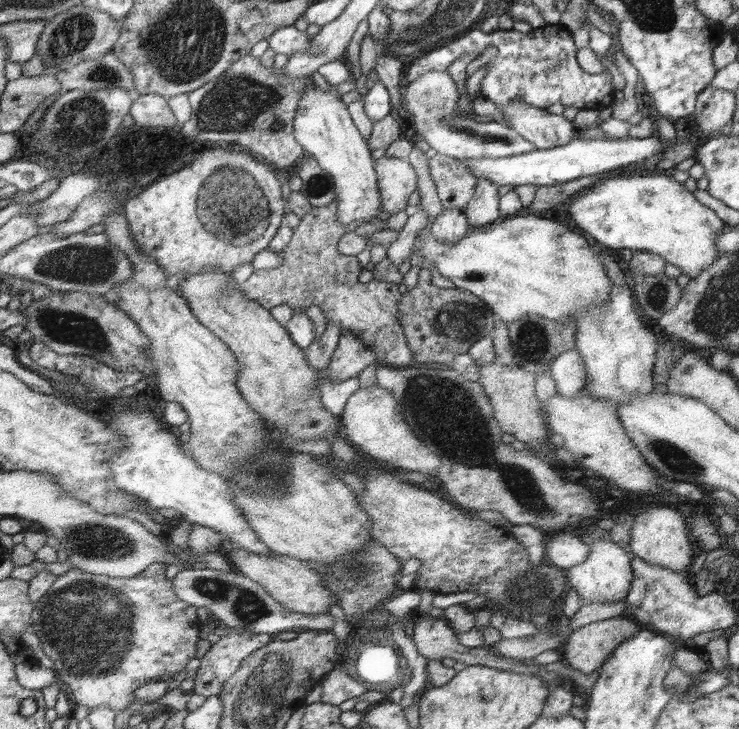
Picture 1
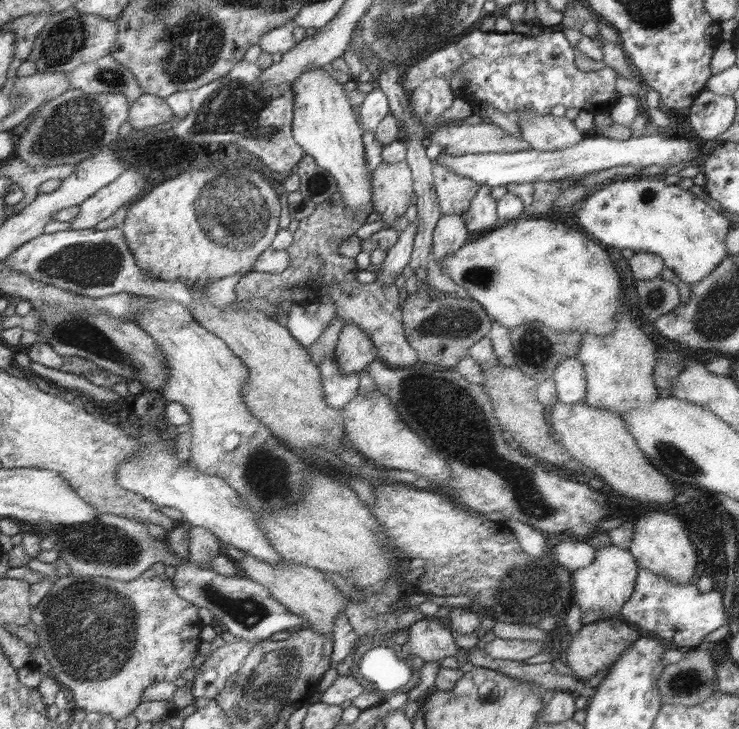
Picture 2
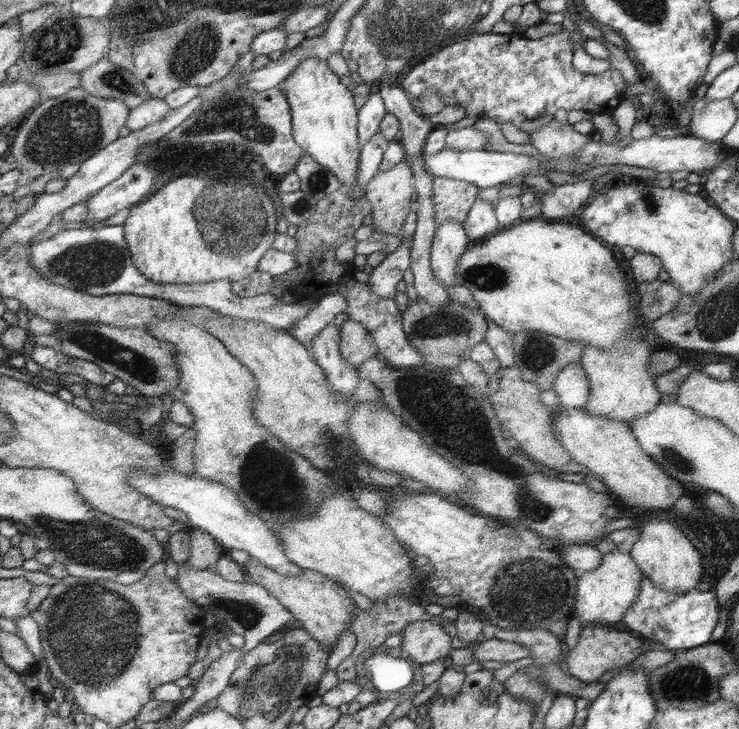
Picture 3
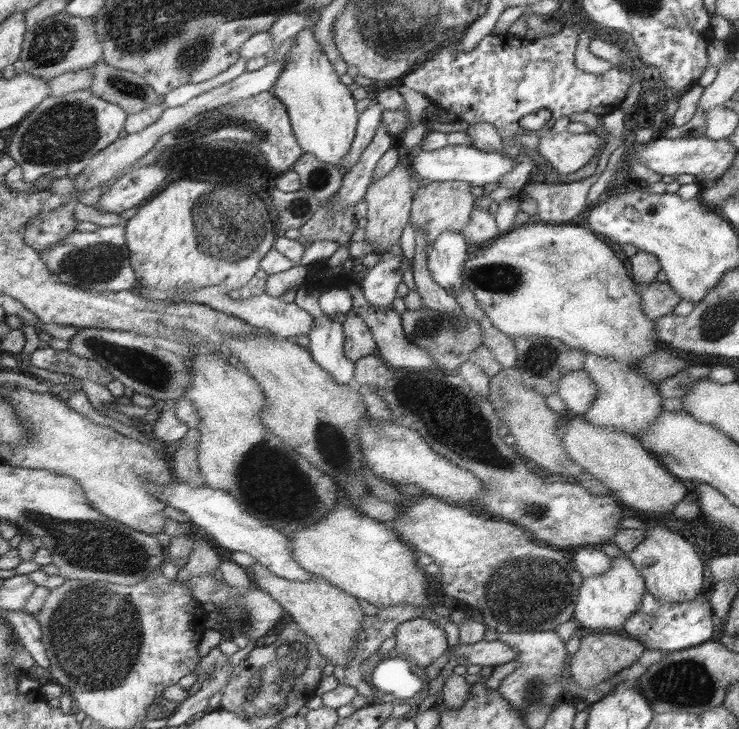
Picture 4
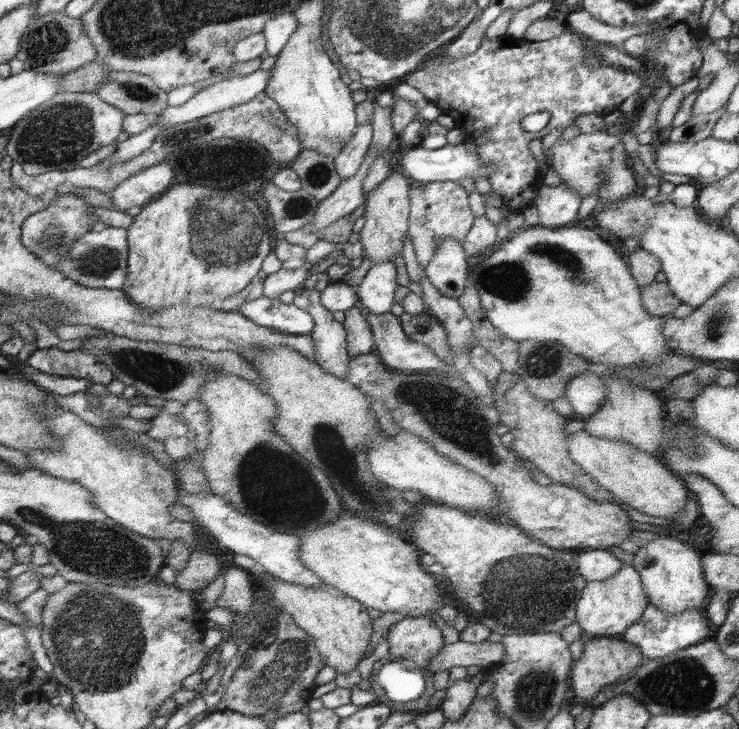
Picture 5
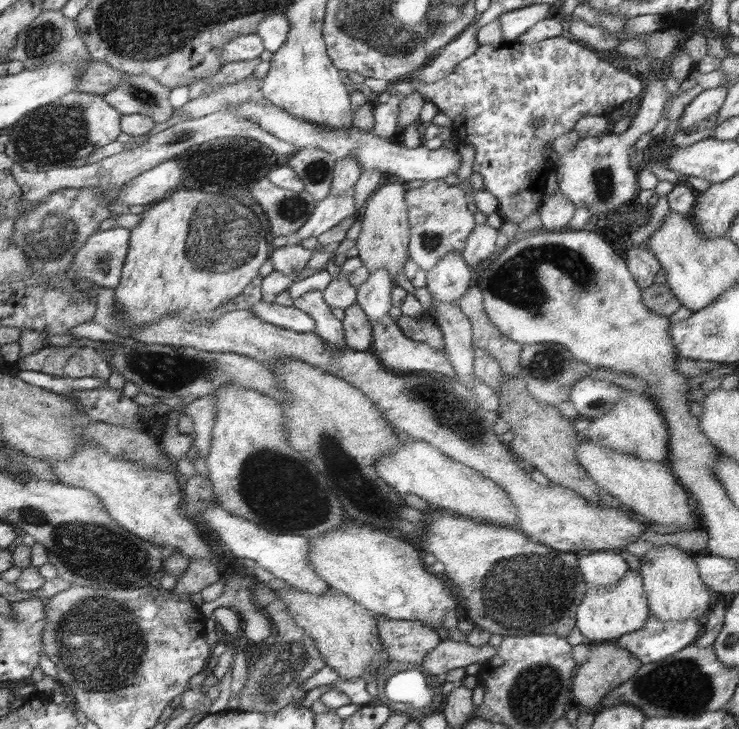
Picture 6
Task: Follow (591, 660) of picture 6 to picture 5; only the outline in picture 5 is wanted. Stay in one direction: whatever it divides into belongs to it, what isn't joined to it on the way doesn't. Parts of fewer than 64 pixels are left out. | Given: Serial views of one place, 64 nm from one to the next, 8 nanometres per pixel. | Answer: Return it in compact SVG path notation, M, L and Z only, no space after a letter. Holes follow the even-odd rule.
M620 637L583 638L584 651L580 660L572 667L572 686L574 697L585 705L608 685L615 685L622 676L634 673L643 664L643 654L638 647Z

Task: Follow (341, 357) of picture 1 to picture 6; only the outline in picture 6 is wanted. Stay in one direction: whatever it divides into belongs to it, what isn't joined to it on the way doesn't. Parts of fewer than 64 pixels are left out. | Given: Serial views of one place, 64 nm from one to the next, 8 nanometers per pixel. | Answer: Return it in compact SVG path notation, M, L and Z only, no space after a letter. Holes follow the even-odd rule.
M356 302L345 308L344 312L339 315L341 316L343 335L347 346L357 351L372 350L371 322L362 307Z

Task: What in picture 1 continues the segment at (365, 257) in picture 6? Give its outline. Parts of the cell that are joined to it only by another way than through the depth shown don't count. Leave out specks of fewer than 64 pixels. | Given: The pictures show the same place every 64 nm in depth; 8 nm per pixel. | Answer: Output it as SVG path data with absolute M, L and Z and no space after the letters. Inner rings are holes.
M383 153L376 157L375 170L379 176L382 211L396 215L408 206L410 194L418 188L416 171L406 160L386 157Z

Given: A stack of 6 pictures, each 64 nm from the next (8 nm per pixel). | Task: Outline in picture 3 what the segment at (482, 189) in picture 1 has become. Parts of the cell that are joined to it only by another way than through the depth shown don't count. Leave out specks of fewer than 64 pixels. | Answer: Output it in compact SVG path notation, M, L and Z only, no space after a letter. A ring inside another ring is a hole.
M476 200L463 224L464 230L472 243L485 240L501 230L494 210L495 208L490 202Z

